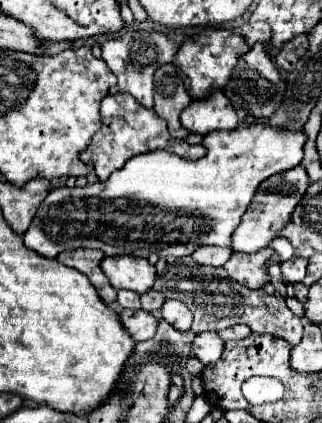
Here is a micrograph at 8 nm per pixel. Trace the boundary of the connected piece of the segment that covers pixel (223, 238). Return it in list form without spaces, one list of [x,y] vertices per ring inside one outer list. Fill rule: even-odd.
[[[240,127],[236,131],[214,131],[204,137],[206,155],[198,161],[186,161],[168,151],[150,151],[132,157],[122,169],[114,171],[106,183],[86,187],[54,187],[38,207],[24,245],[44,257],[56,257],[62,251],[80,247],[100,249],[104,255],[134,257],[186,257],[200,245],[230,247],[230,235],[236,229],[236,211],[248,209],[258,185],[270,175],[288,171],[302,161],[304,133],[286,133],[270,127]]]

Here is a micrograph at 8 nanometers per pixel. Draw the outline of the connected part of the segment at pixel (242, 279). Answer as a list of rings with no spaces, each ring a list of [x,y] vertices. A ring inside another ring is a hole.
[[[270,247],[258,253],[232,253],[224,269],[228,277],[238,281],[240,285],[248,289],[262,289],[266,283],[270,283],[270,277],[266,273],[270,255],[274,255]]]

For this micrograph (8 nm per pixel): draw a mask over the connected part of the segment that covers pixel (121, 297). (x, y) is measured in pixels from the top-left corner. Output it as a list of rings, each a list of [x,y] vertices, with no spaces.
[[[120,289],[118,291],[118,303],[122,307],[128,307],[128,309],[140,309],[140,295],[134,291],[128,291],[128,289]]]

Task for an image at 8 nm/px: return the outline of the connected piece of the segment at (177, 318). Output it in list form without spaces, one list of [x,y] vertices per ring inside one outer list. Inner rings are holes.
[[[168,299],[164,305],[162,305],[162,317],[176,329],[180,331],[186,331],[190,329],[192,325],[192,313],[190,309],[182,303],[182,301],[176,301],[176,299]]]

